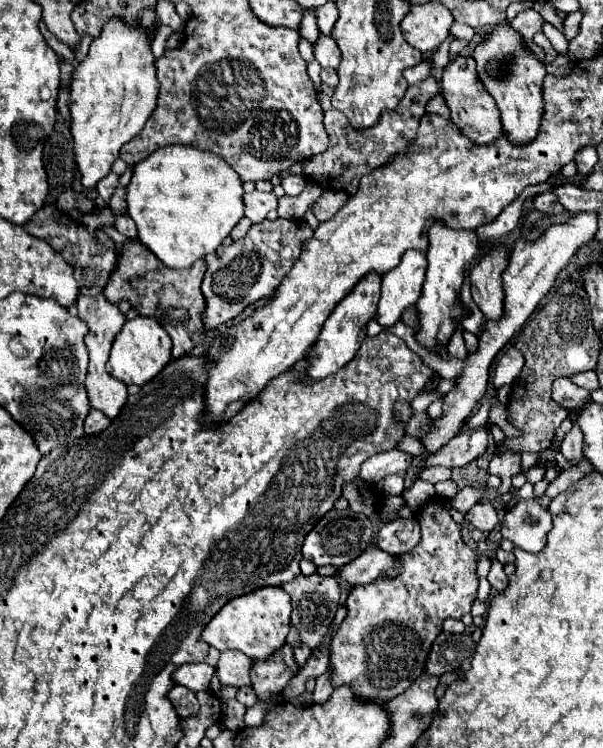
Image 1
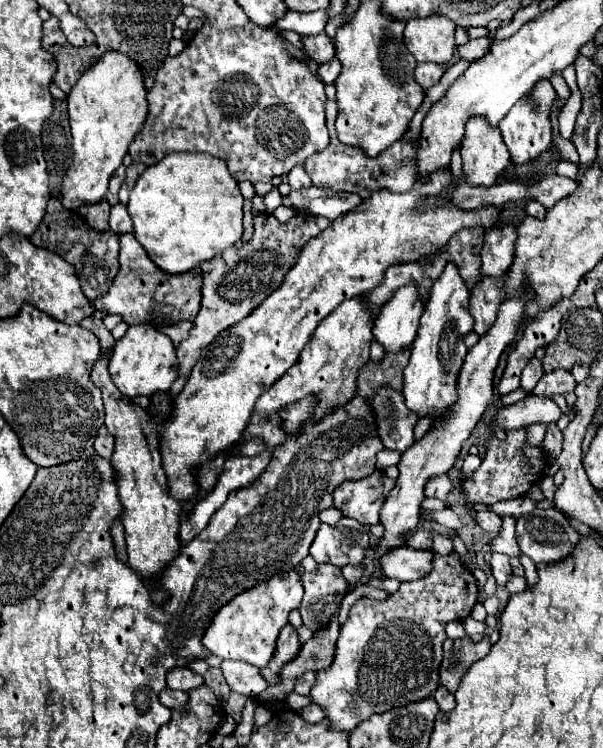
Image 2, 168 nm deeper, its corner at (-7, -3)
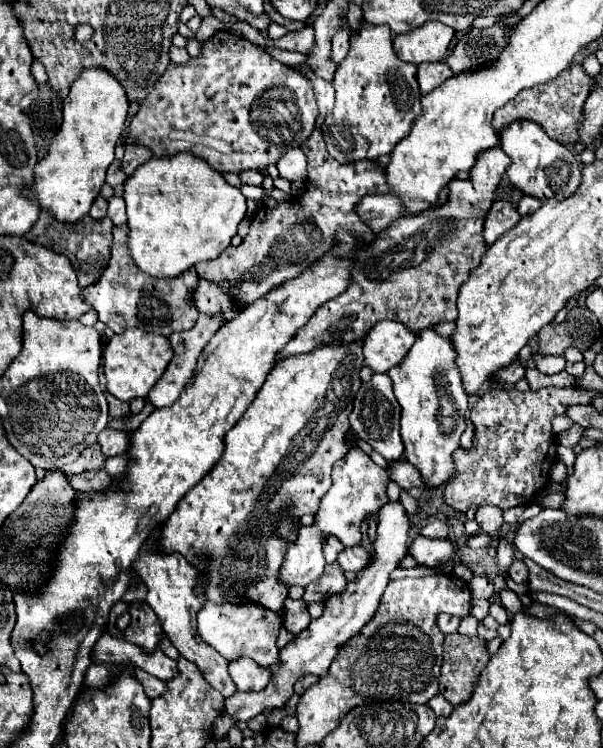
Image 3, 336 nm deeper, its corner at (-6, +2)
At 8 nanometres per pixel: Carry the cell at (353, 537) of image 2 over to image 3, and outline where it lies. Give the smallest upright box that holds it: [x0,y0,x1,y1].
[338,545,370,573]

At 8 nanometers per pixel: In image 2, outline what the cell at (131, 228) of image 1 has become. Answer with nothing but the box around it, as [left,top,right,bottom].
[109,204,133,234]

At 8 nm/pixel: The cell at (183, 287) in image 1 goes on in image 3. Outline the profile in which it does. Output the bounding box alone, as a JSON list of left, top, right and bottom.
[82,225,198,337]

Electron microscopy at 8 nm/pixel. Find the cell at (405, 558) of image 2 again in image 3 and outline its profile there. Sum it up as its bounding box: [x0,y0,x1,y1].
[410,535,456,567]

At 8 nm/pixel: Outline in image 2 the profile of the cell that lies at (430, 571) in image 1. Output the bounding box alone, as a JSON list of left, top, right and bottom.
[311,552,479,730]

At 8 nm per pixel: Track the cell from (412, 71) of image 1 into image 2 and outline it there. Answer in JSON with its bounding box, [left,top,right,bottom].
[415,64,443,90]

